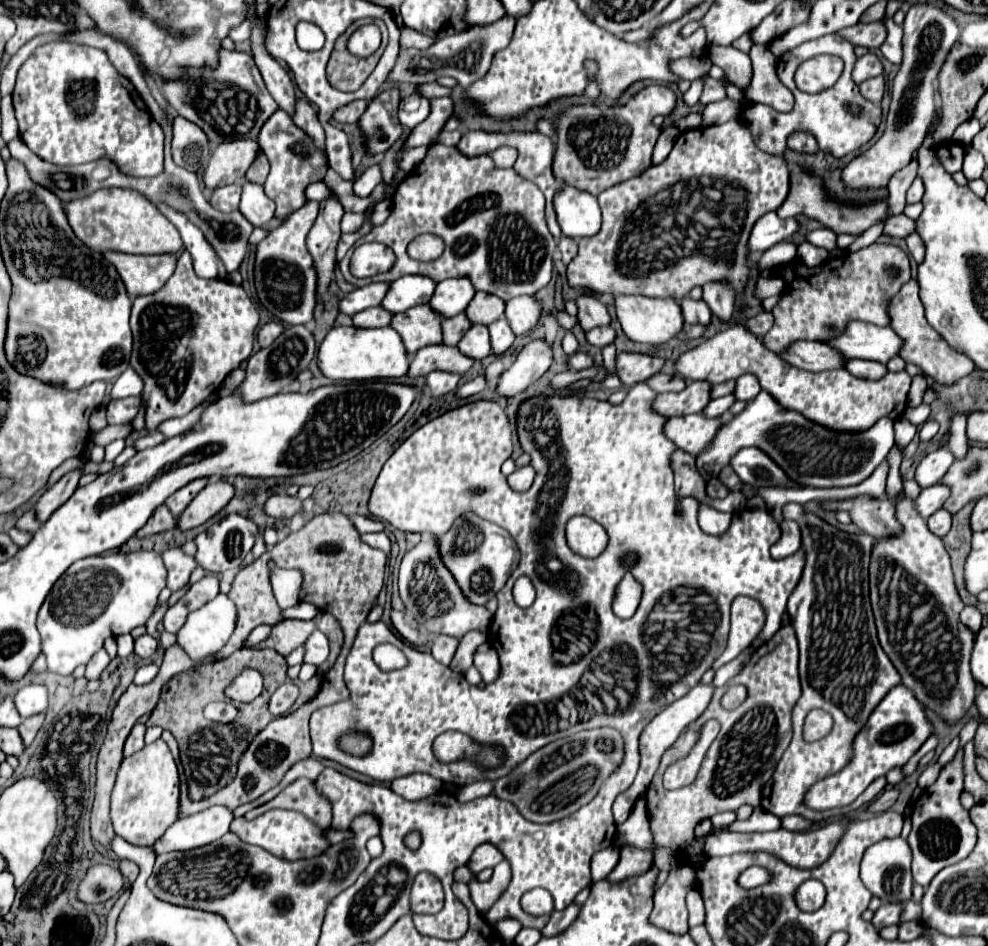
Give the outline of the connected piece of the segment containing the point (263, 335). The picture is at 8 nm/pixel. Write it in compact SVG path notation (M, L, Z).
M276 321L266 323L266 325L258 331L258 343L260 343L260 347L268 347L268 345L272 345L272 343L280 337L282 331L284 331L284 327L282 327L280 323L276 323Z

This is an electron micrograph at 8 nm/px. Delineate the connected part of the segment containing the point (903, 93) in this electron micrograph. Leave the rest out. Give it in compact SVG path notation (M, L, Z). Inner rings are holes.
M914 5L908 9L906 19L904 19L904 37L902 37L904 57L900 63L900 71L896 73L894 83L892 83L892 99L890 99L884 135L868 151L854 157L842 169L840 177L842 177L844 187L848 187L848 189L882 189L882 187L888 187L892 175L912 161L912 153L922 145L922 141L928 133L930 121L934 117L934 111L936 111L936 77L938 77L950 49L956 45L958 35L960 35L960 29L958 29L956 21L950 15L946 15L942 9L936 9L934 5Z

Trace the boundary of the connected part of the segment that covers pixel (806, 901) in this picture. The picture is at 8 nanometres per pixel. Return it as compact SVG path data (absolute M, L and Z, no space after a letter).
M809 879L797 889L795 899L802 911L816 911L824 903L824 885L818 880Z

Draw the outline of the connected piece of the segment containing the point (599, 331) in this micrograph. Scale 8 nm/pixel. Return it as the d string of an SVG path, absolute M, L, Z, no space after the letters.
M610 325L608 327L596 327L596 329L586 333L586 339L588 339L588 343L592 343L596 347L606 347L606 345L614 343L616 331Z

